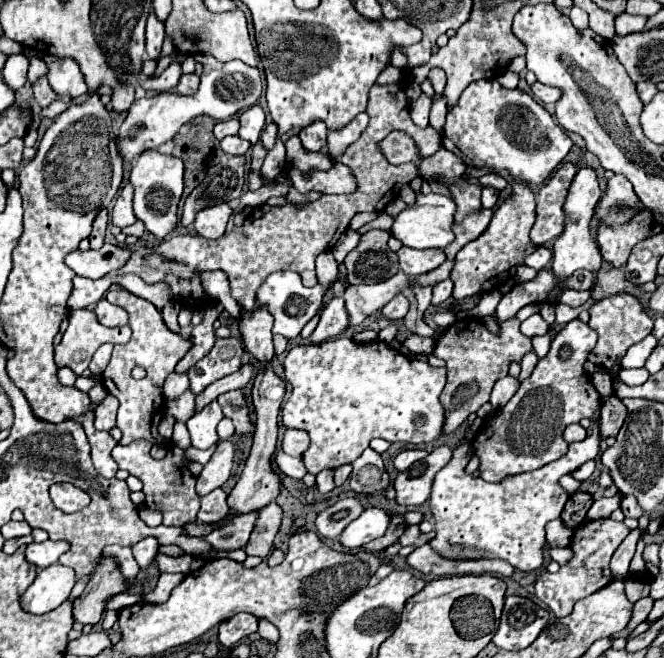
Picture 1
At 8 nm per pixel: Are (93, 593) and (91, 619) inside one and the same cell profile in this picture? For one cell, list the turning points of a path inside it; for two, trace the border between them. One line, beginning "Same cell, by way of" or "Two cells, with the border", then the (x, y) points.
Same cell, by way of (89, 606)

